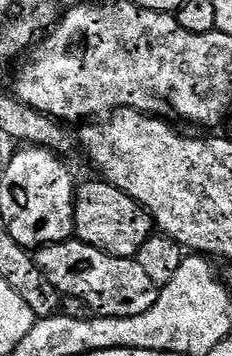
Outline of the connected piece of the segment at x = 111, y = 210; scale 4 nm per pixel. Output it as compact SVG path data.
M104 178L96 179L89 180L86 184L77 184L77 201L73 215L76 239L112 256L136 257L143 244L154 235L153 217L143 206L139 206L139 202L135 202L135 198L123 194L123 190L108 184Z

